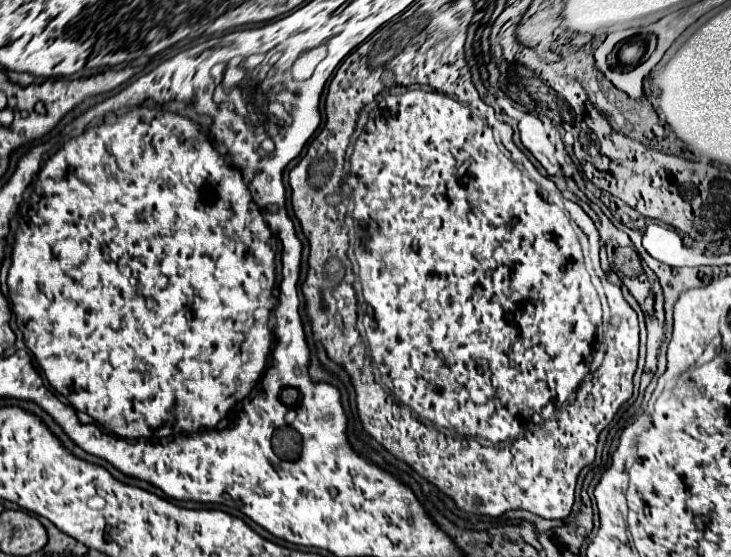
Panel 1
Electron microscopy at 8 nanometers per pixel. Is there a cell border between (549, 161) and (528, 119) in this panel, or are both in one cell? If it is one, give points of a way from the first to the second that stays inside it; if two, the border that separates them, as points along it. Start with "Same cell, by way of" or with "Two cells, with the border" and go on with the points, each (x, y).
Same cell, by way of (551, 158)

